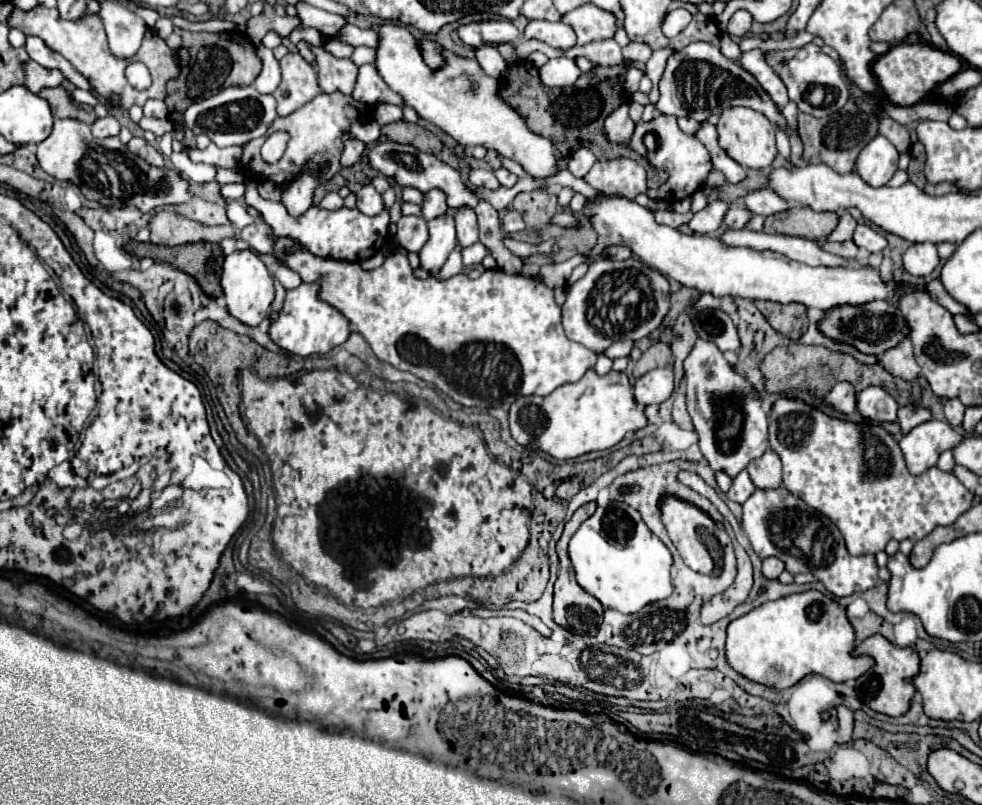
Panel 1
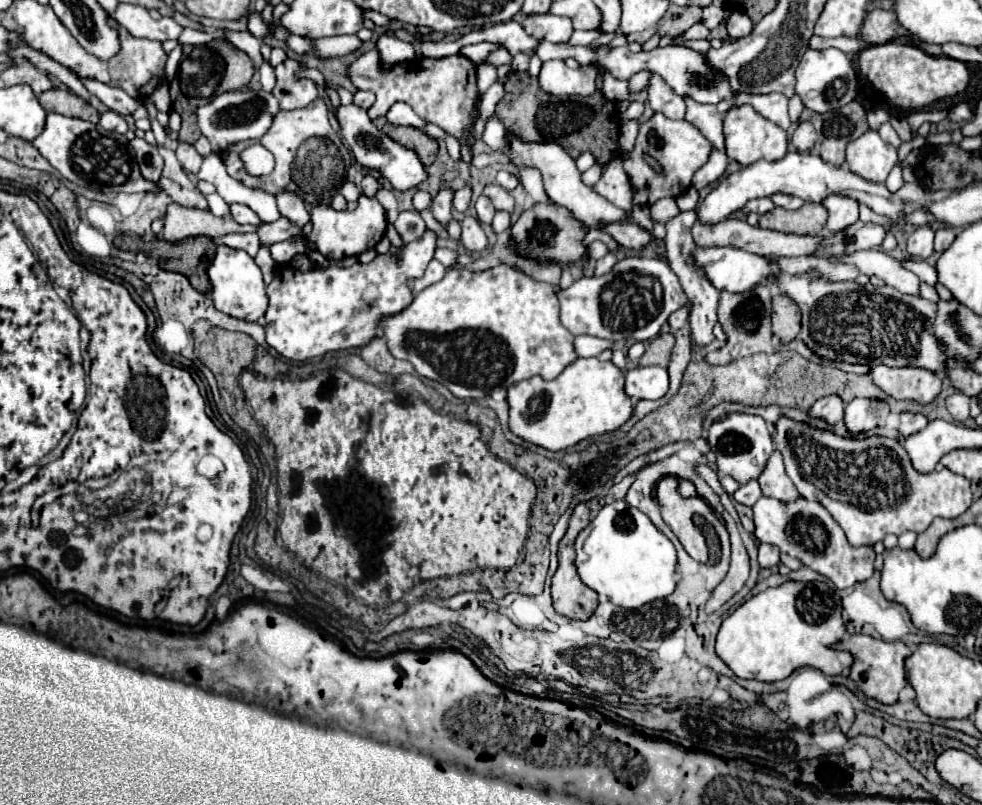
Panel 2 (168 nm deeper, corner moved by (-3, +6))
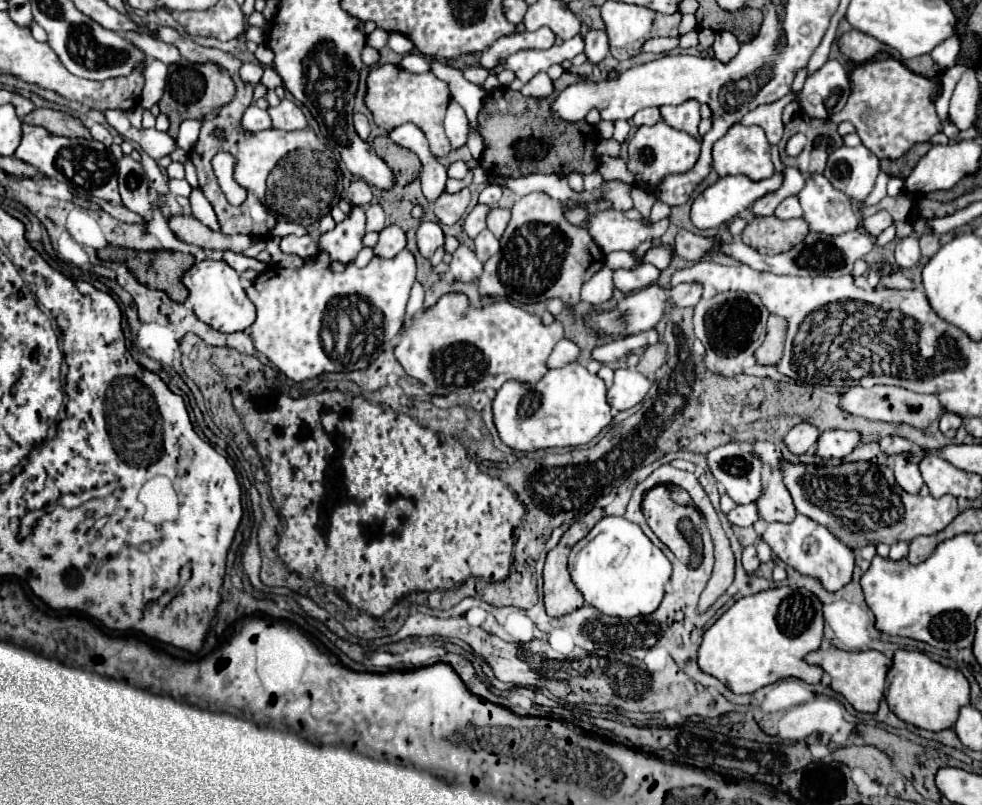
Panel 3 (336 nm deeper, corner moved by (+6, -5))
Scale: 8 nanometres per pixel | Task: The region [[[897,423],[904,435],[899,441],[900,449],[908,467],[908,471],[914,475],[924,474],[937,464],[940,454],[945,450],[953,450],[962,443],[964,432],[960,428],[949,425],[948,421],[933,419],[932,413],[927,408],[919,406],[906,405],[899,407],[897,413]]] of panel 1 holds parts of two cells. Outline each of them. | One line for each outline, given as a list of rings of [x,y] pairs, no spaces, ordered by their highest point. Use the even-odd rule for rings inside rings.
[[[906,405],[899,407],[897,413],[897,423],[903,435],[909,434],[913,428],[931,419],[933,419],[933,416],[930,410],[919,406]]]
[[[931,419],[905,434],[899,445],[908,471],[920,475],[937,464],[940,454],[953,450],[963,439],[960,428],[950,426],[948,421]]]

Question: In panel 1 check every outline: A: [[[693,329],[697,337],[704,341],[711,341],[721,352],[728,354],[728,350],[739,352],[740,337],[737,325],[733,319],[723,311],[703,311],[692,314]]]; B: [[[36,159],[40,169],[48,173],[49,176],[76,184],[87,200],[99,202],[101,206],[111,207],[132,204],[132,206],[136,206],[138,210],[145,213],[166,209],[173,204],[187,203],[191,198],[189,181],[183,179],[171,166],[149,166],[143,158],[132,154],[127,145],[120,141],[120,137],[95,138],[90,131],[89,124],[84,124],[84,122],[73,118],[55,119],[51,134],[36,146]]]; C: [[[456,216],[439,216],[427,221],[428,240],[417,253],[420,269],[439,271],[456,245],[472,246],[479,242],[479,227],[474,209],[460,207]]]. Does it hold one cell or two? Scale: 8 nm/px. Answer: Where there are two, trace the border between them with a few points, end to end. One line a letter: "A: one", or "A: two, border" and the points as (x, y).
A: one
B: one
C: two, border (455, 217), (454, 229), (457, 244)

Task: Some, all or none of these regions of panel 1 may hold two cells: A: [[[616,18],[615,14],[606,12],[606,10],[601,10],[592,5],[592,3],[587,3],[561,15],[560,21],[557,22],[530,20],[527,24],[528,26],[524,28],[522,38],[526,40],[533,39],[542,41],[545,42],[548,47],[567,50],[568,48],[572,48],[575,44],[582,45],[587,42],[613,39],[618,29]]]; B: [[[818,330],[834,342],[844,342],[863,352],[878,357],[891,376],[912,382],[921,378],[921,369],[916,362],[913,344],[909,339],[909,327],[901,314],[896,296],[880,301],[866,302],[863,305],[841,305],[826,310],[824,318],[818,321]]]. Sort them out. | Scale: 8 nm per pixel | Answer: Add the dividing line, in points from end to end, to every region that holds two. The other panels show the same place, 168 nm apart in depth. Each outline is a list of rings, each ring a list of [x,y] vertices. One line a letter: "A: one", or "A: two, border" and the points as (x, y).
A: two, border (560, 21), (567, 23), (572, 28), (577, 43)
B: two, border (908, 338), (906, 337), (898, 345), (888, 349), (878, 358)

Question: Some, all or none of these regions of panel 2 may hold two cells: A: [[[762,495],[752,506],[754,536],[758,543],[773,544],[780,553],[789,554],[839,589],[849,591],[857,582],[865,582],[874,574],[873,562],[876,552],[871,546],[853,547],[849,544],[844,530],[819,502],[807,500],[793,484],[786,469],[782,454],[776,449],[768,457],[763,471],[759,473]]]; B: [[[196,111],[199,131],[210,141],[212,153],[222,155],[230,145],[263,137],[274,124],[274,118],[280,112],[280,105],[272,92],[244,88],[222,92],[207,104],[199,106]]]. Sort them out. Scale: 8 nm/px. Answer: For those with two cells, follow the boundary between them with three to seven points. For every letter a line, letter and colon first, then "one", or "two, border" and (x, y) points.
A: two, border (762, 495), (782, 500), (792, 500), (799, 497)
B: one

